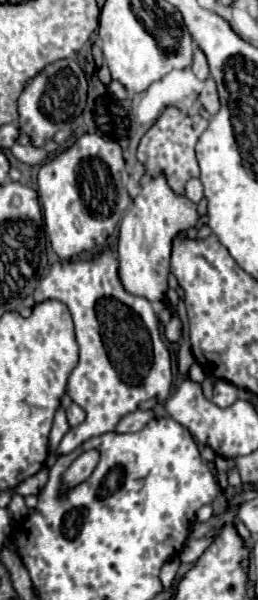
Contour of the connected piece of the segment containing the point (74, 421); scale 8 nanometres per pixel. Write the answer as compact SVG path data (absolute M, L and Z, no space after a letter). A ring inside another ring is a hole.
M76 403L70 405L70 409L66 411L66 415L68 415L68 423L70 423L70 427L76 427L76 425L80 425L80 423L86 419L84 409L82 409L80 405L76 405Z

